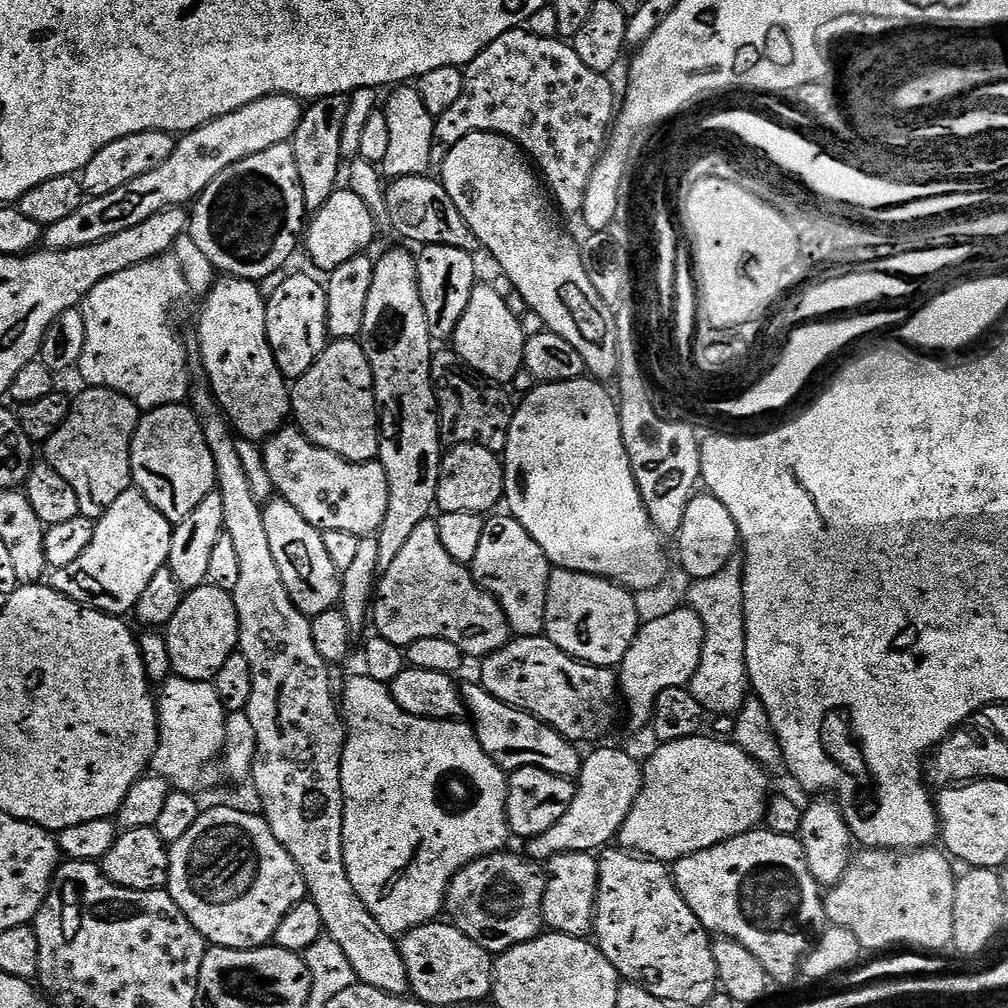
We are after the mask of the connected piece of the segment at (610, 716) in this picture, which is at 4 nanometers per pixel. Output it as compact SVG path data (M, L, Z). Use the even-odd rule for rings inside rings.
M547 635L516 636L509 639L502 650L483 657L480 668L479 683L494 698L514 706L518 710L528 712L542 723L549 724L558 734L567 740L581 742L580 740L596 740L604 736L612 728L616 720L616 700L618 704L618 676L611 668L599 668L593 664L584 664L573 656L567 656Z

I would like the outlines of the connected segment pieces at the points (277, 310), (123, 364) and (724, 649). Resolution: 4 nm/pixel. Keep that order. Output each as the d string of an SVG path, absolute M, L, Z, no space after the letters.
M293 271L286 278L286 282L282 282L282 286L278 286L278 290L274 290L267 297L266 338L270 338L270 350L274 350L274 362L278 362L278 370L289 382L302 378L302 374L306 374L306 370L310 370L310 366L314 366L314 362L318 362L320 355L328 349L330 337L326 314L327 293L327 287L321 281L319 284L306 273Z
M190 234L178 238L174 255L130 266L130 270L98 282L82 301L86 346L78 373L85 380L83 383L89 388L114 390L133 400L141 410L185 403L192 376L188 373L188 352L172 325L172 307L187 294L188 288L206 294L213 283L212 263L194 246Z
M728 564L714 578L692 580L687 607L698 614L705 627L701 661L698 662L690 687L694 698L704 707L705 713L735 717L740 707L750 698L748 671L746 670L746 618L742 582L744 569L740 564Z

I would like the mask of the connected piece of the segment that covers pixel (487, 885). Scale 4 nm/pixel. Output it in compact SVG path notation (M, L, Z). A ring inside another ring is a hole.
M501 850L470 862L448 884L446 916L455 928L462 930L466 938L478 942L488 952L499 954L519 944L525 944L541 935L544 928L542 898L544 897L545 873L537 861L527 855L515 856L509 850Z

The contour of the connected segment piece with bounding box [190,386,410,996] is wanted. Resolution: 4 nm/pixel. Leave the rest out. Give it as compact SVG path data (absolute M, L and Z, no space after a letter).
M207 387L193 391L190 407L195 412L206 434L206 446L214 456L216 467L216 488L222 494L222 507L225 508L224 531L234 542L238 553L238 566L241 569L238 586L232 591L232 601L238 610L240 623L240 642L238 650L250 662L252 693L246 715L254 726L256 735L256 758L252 763L250 784L260 795L262 815L268 821L270 830L294 858L305 878L307 899L318 906L322 914L326 936L342 948L347 961L354 966L354 974L359 983L374 986L374 990L386 990L391 996L408 996L408 975L406 962L402 962L400 945L370 914L366 902L358 898L350 882L350 874L344 865L342 846L342 826L344 825L344 795L342 794L342 758L346 743L346 720L338 707L338 696L332 693L332 680L328 677L329 665L324 663L322 654L314 646L312 621L304 616L290 598L282 573L274 563L274 553L270 550L270 538L266 535L266 522L261 501L254 498L246 470L242 470L242 460L236 449L238 440L228 417L220 411L215 396Z

